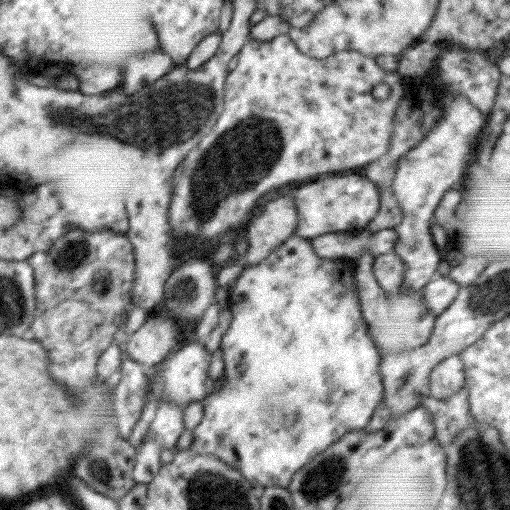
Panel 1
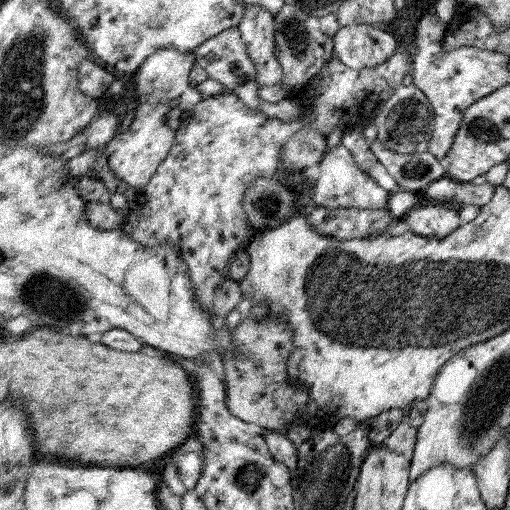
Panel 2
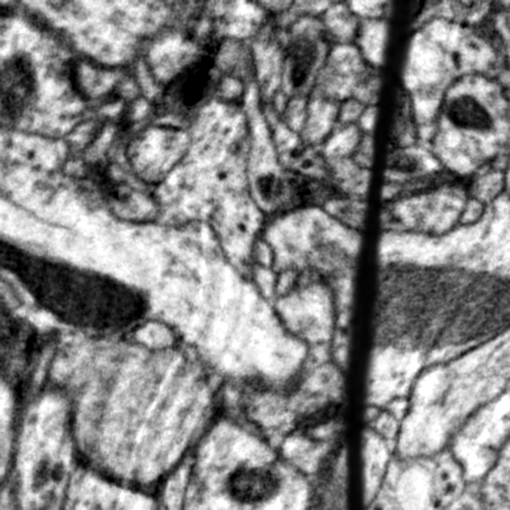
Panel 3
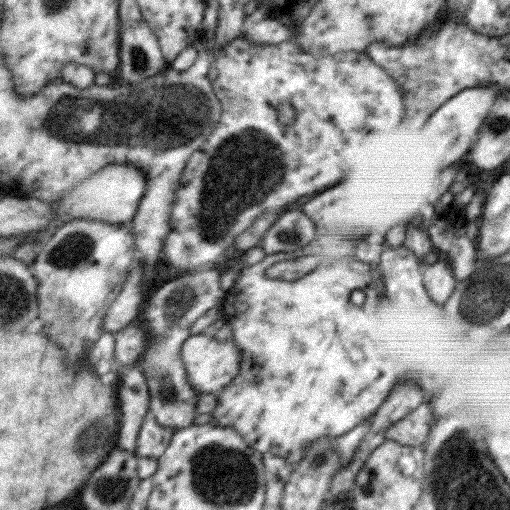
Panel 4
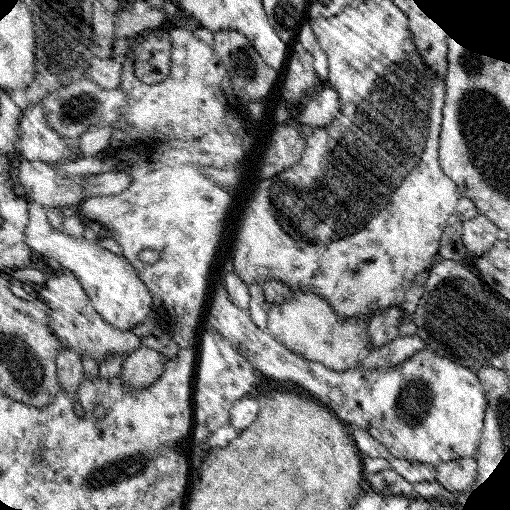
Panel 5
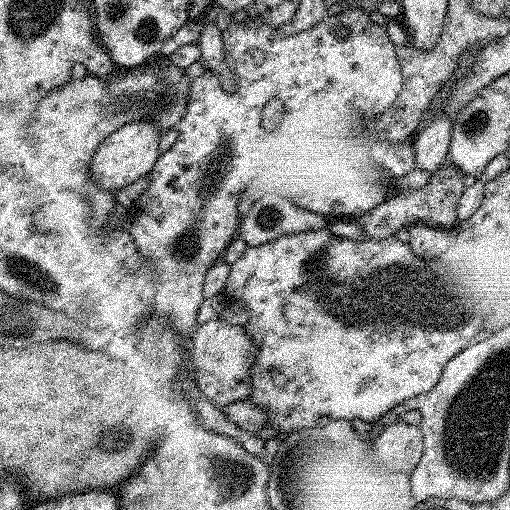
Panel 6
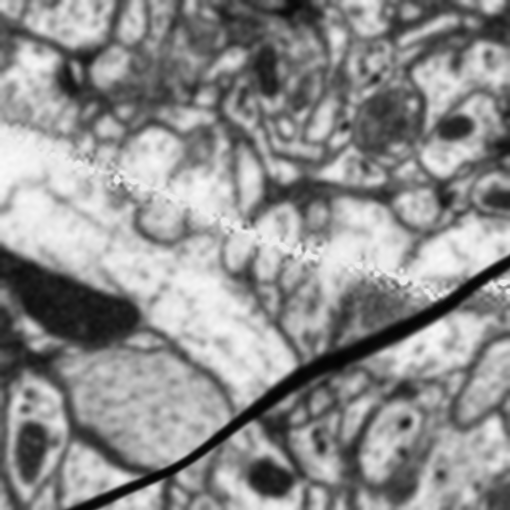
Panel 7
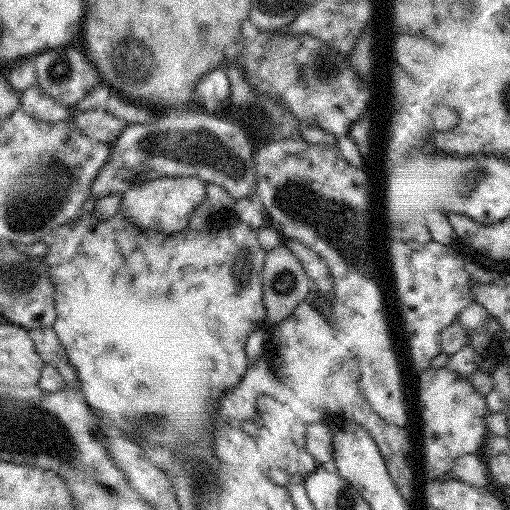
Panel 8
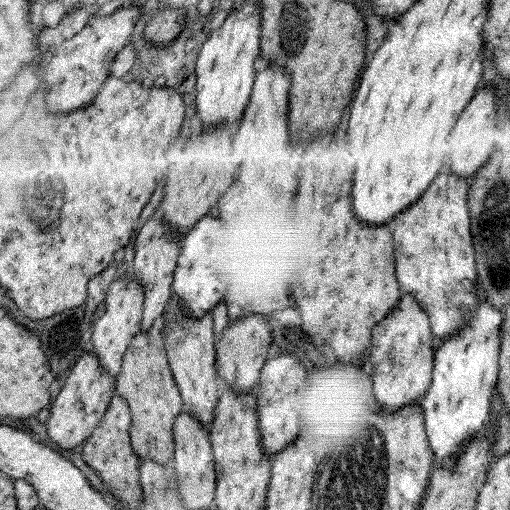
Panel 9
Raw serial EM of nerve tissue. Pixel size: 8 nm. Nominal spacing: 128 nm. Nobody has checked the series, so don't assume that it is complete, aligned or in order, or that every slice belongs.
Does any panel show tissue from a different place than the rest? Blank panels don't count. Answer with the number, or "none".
9

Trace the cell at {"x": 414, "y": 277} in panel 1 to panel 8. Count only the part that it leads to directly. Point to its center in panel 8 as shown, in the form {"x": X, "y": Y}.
{"x": 355, "y": 456}

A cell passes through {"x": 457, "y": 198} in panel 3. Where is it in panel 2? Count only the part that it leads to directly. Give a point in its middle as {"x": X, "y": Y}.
{"x": 437, "y": 221}

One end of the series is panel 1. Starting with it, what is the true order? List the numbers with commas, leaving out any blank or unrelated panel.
1, 4, 8, 6, 5, 2, 3, 7

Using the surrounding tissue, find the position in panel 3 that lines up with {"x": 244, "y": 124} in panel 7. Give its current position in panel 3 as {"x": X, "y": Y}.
{"x": 265, "y": 124}

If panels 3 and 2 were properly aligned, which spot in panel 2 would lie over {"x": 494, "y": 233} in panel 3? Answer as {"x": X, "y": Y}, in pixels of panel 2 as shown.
{"x": 494, "y": 228}

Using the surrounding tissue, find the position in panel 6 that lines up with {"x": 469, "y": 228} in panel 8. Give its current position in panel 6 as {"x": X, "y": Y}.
{"x": 179, "y": 23}

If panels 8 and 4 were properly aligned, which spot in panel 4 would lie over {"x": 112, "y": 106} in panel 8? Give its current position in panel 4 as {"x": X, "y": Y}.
{"x": 138, "y": 436}

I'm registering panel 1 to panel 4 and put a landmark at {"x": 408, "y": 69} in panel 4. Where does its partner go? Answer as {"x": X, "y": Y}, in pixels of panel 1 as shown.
{"x": 407, "y": 69}

